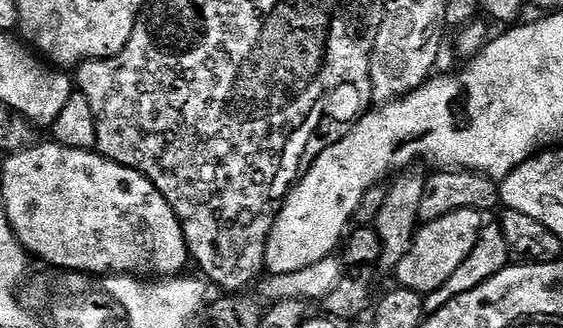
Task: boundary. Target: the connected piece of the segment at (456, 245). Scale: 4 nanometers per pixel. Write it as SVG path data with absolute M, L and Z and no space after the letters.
M476 209L450 211L450 215L423 222L417 228L410 251L406 251L406 255L402 255L402 263L398 263L394 274L395 284L401 289L412 289L421 295L433 293L442 287L442 283L446 283L446 279L450 279L450 275L454 275L454 271L458 271L466 255L474 251L474 243L478 243L478 235L485 224L485 218Z

